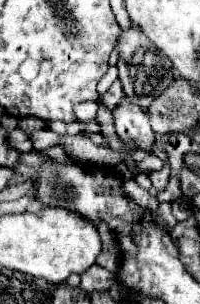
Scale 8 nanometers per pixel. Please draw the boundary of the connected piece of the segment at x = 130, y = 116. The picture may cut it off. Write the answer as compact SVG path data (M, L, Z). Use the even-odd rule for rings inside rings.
M121 99L121 103L113 109L113 119L117 127L117 135L123 141L135 141L139 149L151 153L151 145L155 143L155 135L149 129L149 117L145 111L131 103L129 99Z

